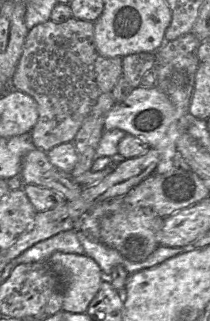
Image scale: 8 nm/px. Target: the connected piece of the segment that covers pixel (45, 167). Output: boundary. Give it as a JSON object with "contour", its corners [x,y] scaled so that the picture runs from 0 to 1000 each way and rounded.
{"contour":[[[162,464],[110,489],[90,555],[110,573],[171,576],[276,598],[310,626],[371,617],[395,592],[333,545],[276,530],[233,505],[224,474],[186,464]]]}

